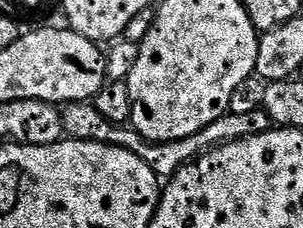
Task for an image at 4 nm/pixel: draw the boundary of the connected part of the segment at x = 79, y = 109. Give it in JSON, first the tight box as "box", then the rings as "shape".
{"box":[60,102,274,180],"shape":[[[71,102],[60,111],[61,129],[70,139],[79,142],[103,142],[107,146],[117,146],[121,150],[129,150],[132,154],[138,154],[140,158],[149,165],[150,171],[156,174],[158,179],[168,180],[175,177],[181,169],[196,162],[202,154],[208,154],[216,146],[222,146],[228,142],[234,142],[240,138],[250,138],[259,136],[267,131],[274,129],[274,119],[269,117],[264,108],[257,110],[241,110],[238,114],[227,112],[219,120],[207,124],[199,132],[187,136],[183,140],[173,140],[171,142],[146,142],[136,130],[125,126],[114,126],[89,102]]]}

